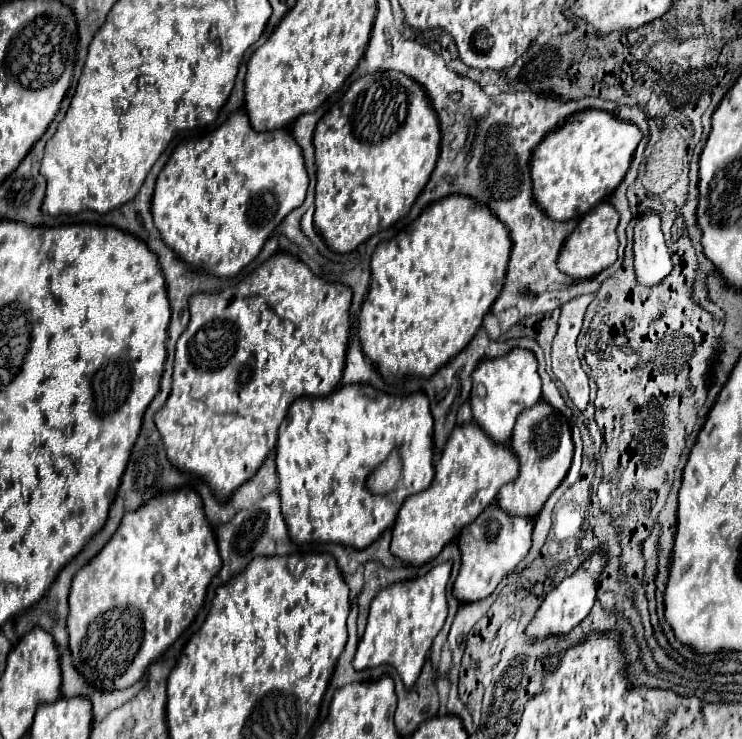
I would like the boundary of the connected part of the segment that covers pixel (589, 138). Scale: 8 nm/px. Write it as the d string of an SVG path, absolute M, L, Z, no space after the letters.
M602 109L574 113L560 127L550 131L532 151L530 177L532 195L538 207L556 221L584 215L590 207L606 201L624 179L642 133L632 123Z

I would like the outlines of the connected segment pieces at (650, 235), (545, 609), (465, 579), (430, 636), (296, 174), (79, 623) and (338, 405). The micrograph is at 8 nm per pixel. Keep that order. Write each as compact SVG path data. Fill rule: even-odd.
M646 209L634 227L634 267L642 285L656 285L672 271L660 215Z
M596 551L590 559L584 561L584 565L570 577L566 577L558 587L554 587L546 599L542 601L540 609L536 611L534 619L530 621L530 625L526 627L526 637L528 641L544 641L550 635L566 635L570 633L592 609L594 599L596 599L596 579L600 577L604 569L604 553Z
M490 505L470 527L464 527L458 537L458 547L462 553L462 567L454 581L452 595L460 603L474 603L486 599L496 585L514 571L514 567L528 555L532 545L532 519L530 517L514 517L506 515L498 505ZM462 537L468 539L462 539Z
M446 561L432 567L424 577L394 583L394 587L386 587L386 591L380 591L374 597L364 637L360 639L358 651L352 659L354 669L362 671L378 665L392 665L400 673L404 685L408 689L414 687L428 649L446 619L446 585L450 579L450 569L452 563Z
M236 111L228 121L202 139L186 141L174 149L166 167L156 179L152 215L164 243L192 269L202 269L212 277L238 275L262 249L270 233L282 219L304 203L308 173L300 145L286 129L258 133L250 127L248 115Z
M178 489L156 495L138 511L126 513L114 537L76 573L72 581L66 625L76 671L98 691L126 689L140 681L148 665L154 663L194 621L204 603L206 589L212 577L220 571L220 565L212 527L194 489Z
M344 385L334 393L330 393L328 397L296 399L278 431L278 445L276 445L278 493L282 497L282 515L290 539L294 543L310 543L310 541L346 543L358 549L374 543L374 539L378 539L382 531L394 525L404 499L430 485L434 477L433 426L430 405L424 393L394 397L370 385ZM396 441L401 443L398 451L403 463L404 491L402 495L400 491L374 495L372 491L368 491L368 483L366 483L368 475L390 455Z

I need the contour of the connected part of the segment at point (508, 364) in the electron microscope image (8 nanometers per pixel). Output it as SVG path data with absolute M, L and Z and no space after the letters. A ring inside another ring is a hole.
M516 349L504 357L486 359L476 367L476 371L472 373L472 379L474 379L474 385L470 393L470 405L472 405L474 421L496 443L500 445L508 443L518 415L526 407L532 407L542 399L538 363L536 363L534 353L526 349Z

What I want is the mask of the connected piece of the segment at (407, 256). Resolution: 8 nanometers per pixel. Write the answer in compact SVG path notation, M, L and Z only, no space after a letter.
M448 195L432 203L410 225L410 231L400 241L382 241L372 255L372 281L368 297L362 303L358 317L358 339L366 357L378 367L390 383L400 383L404 377L430 377L458 355L482 325L484 315L502 291L504 275L510 257L510 235L504 223L476 199L466 195Z

